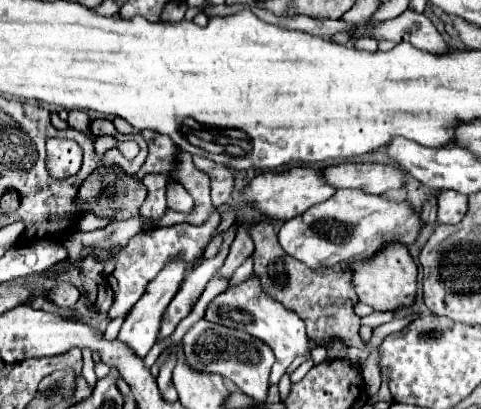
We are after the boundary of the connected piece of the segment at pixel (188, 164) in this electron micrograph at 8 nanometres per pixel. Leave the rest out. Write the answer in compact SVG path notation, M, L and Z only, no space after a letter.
M182 152L178 160L180 162L173 170L173 178L193 196L193 200L195 200L193 212L183 214L183 212L175 212L175 210L165 210L165 216L161 216L159 220L149 220L149 228L171 226L177 222L203 224L203 220L207 220L207 216L213 210L209 176L195 167L192 155L188 152Z

